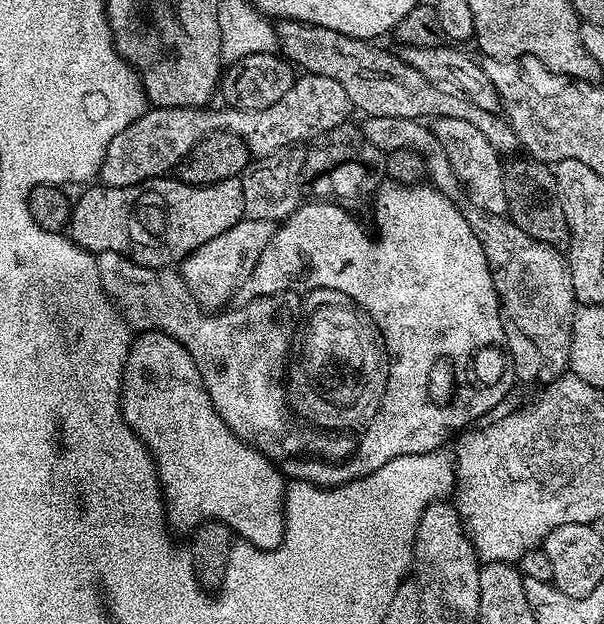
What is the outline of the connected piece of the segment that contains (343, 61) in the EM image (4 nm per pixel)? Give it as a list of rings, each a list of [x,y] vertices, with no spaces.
[[[280,18],[275,28],[282,54],[305,73],[323,75],[339,83],[356,110],[358,108],[371,117],[394,117],[397,121],[413,121],[416,117],[462,117],[475,123],[475,127],[487,135],[487,143],[491,143],[498,153],[508,155],[518,152],[517,136],[504,116],[496,117],[498,114],[494,110],[475,107],[466,97],[437,88],[415,67],[407,64],[404,56],[397,54],[396,57],[385,49],[379,49],[378,44],[305,21]]]

